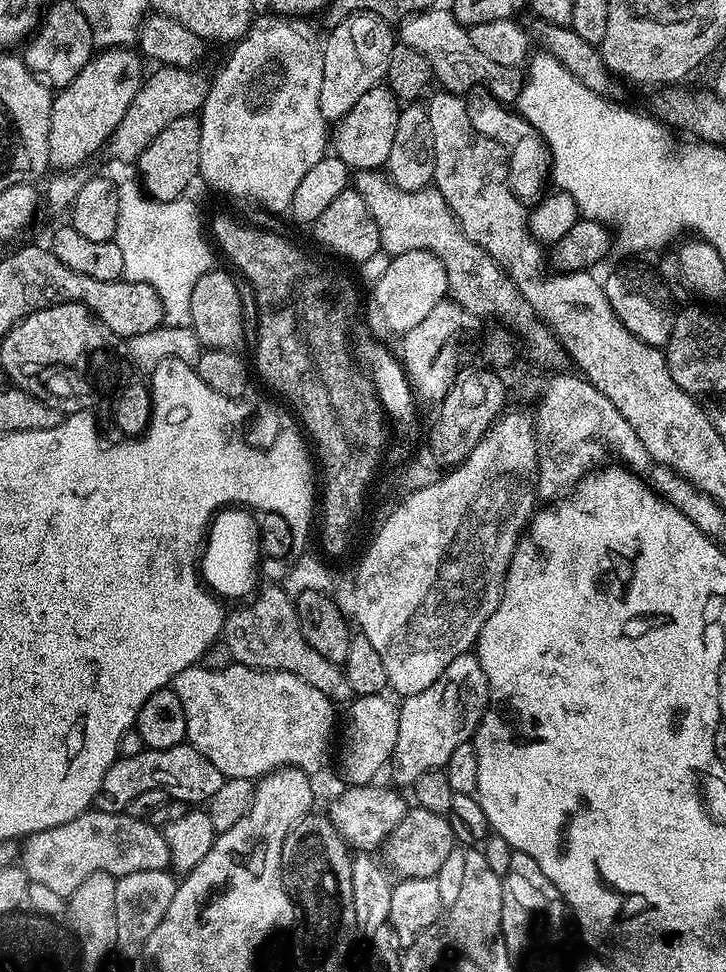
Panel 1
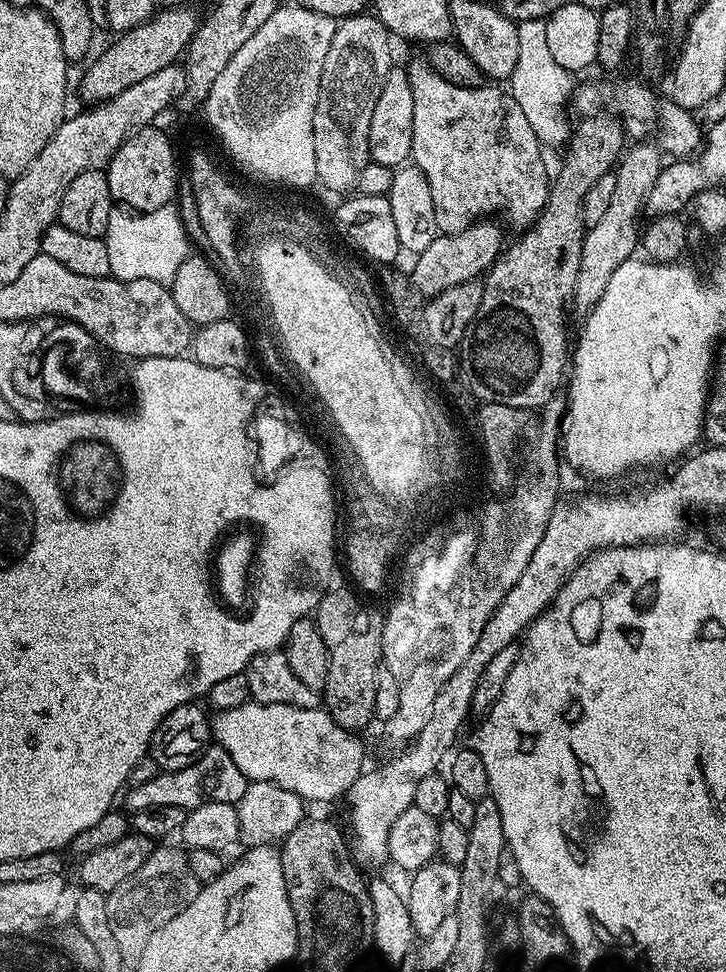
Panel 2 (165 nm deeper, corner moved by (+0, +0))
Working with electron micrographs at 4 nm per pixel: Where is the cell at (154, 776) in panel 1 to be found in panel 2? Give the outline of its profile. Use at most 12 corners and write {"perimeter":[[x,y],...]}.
{"perimeter":[[225,748],[186,770],[129,787],[129,813],[146,806],[236,804],[249,783]]}

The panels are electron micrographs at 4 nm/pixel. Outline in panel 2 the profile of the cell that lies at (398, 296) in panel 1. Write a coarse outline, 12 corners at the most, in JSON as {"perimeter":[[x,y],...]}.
{"perimeter":[[484,218],[415,257],[424,298],[483,277],[502,251]]}

